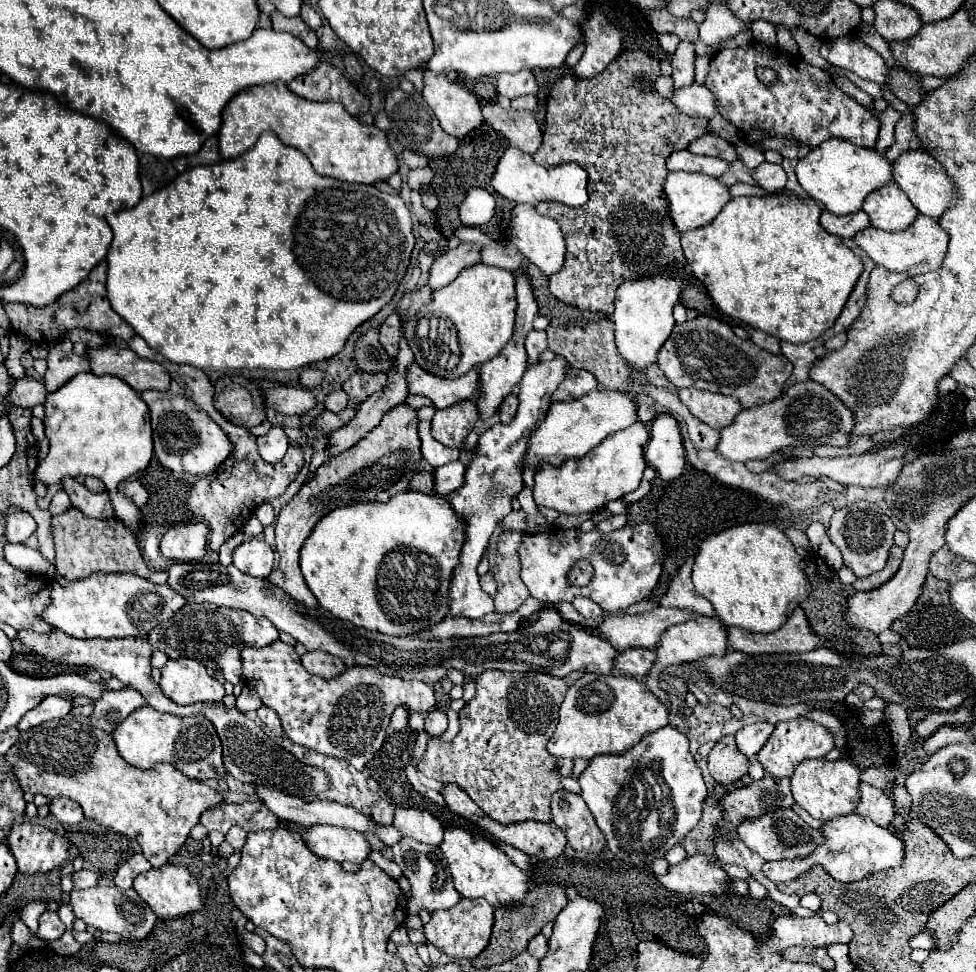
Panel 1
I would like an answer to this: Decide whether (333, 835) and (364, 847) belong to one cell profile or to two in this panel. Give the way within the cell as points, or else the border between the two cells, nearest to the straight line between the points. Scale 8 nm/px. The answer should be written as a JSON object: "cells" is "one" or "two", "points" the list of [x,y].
{"cells":"one","points":[[348,847]]}

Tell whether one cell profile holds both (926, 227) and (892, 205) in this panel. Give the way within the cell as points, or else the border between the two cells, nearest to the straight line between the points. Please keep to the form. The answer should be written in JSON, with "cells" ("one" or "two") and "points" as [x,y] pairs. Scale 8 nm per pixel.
{"cells":"two","points":[[871,227],[878,228],[878,230],[885,230],[886,232],[901,232],[907,230],[916,221],[916,218],[918,217],[919,213]]}

